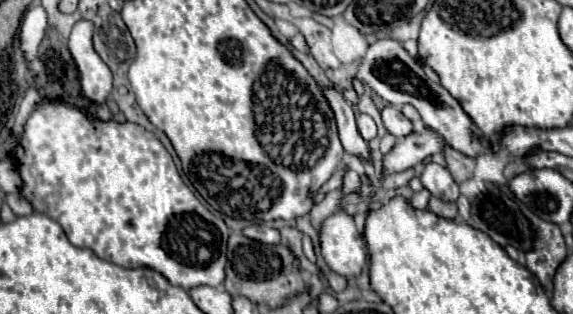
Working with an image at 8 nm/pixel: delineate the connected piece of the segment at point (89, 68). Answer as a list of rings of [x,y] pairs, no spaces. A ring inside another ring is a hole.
[[[76,21],[68,39],[68,49],[78,65],[82,93],[96,103],[106,101],[108,93],[112,91],[112,71],[100,59],[92,45],[94,23],[92,21]]]

